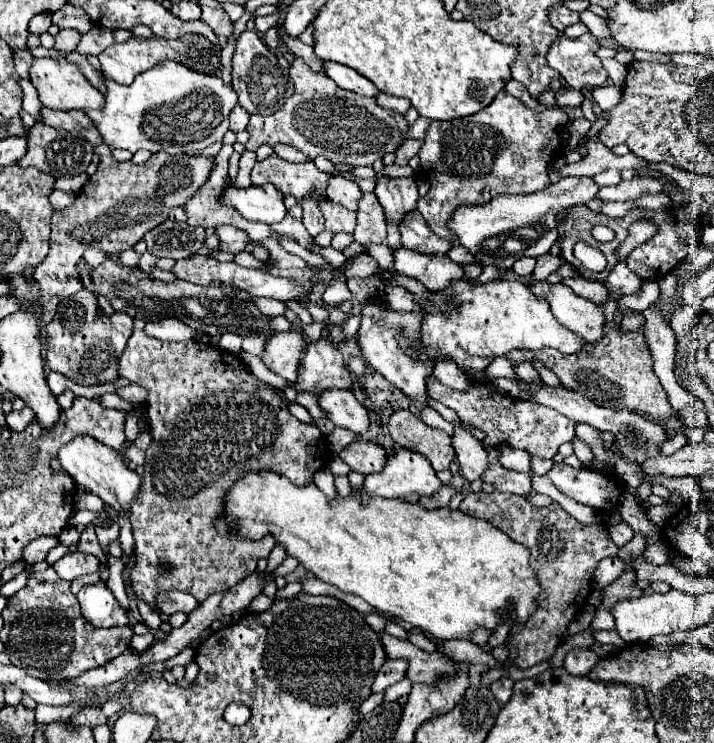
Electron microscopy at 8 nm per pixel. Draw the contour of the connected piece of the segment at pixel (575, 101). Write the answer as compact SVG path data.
M562 86L558 92L556 92L556 102L560 106L580 106L584 100L584 94L580 90L574 90L570 86Z

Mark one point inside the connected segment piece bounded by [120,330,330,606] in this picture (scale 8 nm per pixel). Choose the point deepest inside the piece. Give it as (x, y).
(210, 417)

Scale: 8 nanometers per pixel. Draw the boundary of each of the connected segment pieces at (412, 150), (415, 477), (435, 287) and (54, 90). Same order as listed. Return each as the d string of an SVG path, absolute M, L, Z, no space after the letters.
M406 140L396 152L396 160L394 160L396 166L406 166L408 160L418 154L420 146L422 146L422 140Z
M400 448L386 458L382 472L366 476L364 488L368 494L380 498L404 498L410 492L432 496L442 488L442 482L422 454Z
M398 248L394 254L394 270L422 282L428 290L438 292L450 286L452 280L464 278L462 264L452 262L448 256L420 254L410 248Z
M34 58L30 82L38 90L40 102L50 110L102 110L104 106L104 94L86 80L74 62L66 58Z

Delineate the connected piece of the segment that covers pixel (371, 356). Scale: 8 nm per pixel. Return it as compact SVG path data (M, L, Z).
M366 302L362 308L362 324L358 330L358 344L362 348L362 356L370 362L370 366L380 372L392 386L396 386L410 400L420 404L420 408L428 406L428 390L426 378L432 374L434 360L422 350L418 342L420 336L420 312L394 312L388 308L380 308L378 302Z

